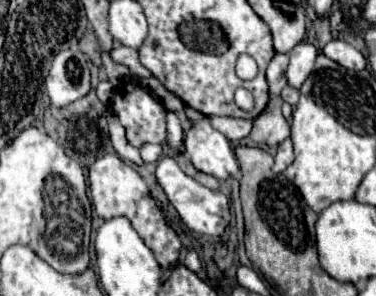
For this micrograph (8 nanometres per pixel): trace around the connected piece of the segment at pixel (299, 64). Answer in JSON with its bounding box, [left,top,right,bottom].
[287,42,317,88]

